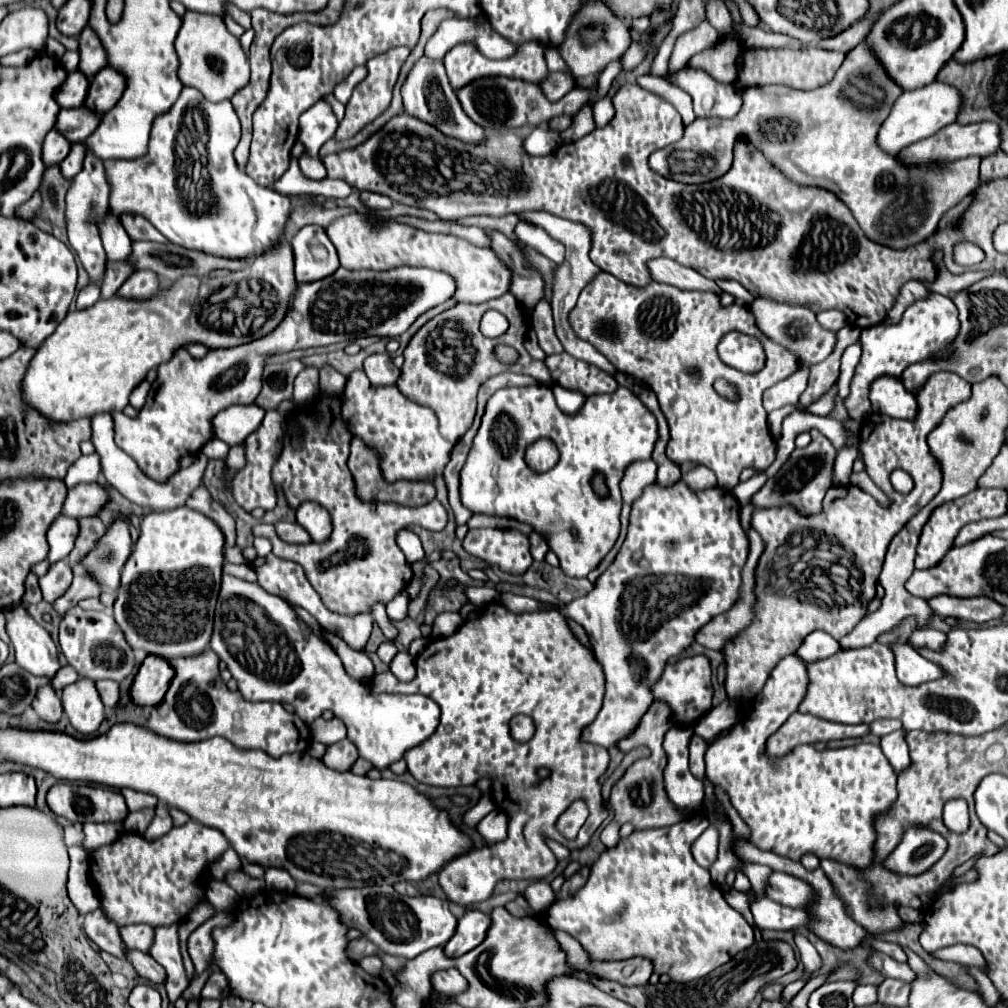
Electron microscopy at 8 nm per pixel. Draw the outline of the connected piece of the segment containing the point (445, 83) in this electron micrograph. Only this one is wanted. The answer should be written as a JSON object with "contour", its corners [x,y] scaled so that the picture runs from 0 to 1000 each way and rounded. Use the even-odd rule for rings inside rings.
{"contour":[[[418,56],[398,85],[398,97],[400,97],[400,107],[404,113],[408,113],[424,123],[430,123],[443,135],[451,135],[459,141],[477,141],[481,137],[479,127],[475,127],[471,121],[467,121],[467,117],[459,111],[457,103],[453,99],[453,93],[447,87],[445,77],[441,73],[439,60],[428,60],[424,56]]]}

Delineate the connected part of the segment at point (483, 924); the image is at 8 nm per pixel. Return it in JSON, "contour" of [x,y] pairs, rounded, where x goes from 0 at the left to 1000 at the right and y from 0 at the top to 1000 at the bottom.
{"contour":[[[463,903],[455,913],[449,931],[441,937],[441,946],[453,950],[473,940],[481,933],[485,919],[487,919],[485,907],[479,907],[475,903]]]}

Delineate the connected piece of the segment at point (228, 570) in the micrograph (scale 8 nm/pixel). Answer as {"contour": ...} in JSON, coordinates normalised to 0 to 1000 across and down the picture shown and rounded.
{"contour":[[[223,558],[221,562],[221,568],[231,570],[247,577],[255,578],[255,571],[253,567],[248,562],[246,563],[246,561],[234,561]]]}

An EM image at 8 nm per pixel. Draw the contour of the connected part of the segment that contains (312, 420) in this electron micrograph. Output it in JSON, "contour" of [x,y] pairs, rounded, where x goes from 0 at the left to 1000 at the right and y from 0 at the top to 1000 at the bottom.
{"contour":[[[316,391],[307,403],[287,409],[283,415],[283,433],[279,437],[281,444],[269,474],[281,484],[287,504],[295,506],[303,496],[322,503],[330,517],[330,528],[326,536],[318,540],[283,540],[273,532],[269,520],[256,520],[250,525],[252,532],[269,534],[273,552],[299,560],[320,599],[336,609],[356,609],[364,607],[372,597],[388,597],[408,577],[410,565],[394,542],[394,528],[398,524],[416,520],[428,528],[436,528],[443,522],[443,506],[436,496],[414,504],[392,498],[358,496],[344,464],[346,438],[348,429],[338,415],[336,393]]]}

